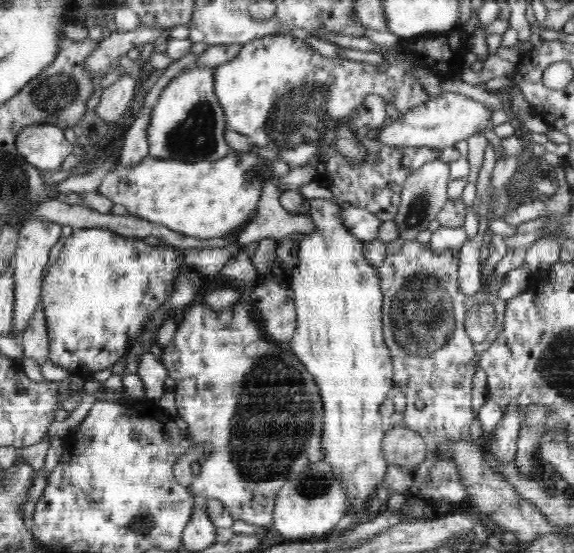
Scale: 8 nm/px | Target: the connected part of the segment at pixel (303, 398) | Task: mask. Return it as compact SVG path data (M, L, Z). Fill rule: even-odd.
M193 301L189 306L181 310L178 320L178 331L175 339L163 349L164 355L160 358L162 364L168 370L168 376L176 382L173 389L176 398L177 417L182 418L188 426L188 435L192 445L185 454L182 454L174 464L173 472L177 482L187 487L198 499L203 501L207 498L214 498L222 502L226 511L235 521L245 521L261 528L263 531L273 525L273 511L275 497L284 487L286 482L292 481L301 471L304 471L310 464L323 460L323 449L321 448L323 423L324 423L324 404L314 381L314 378L306 371L306 368L292 354L292 351L283 344L270 342L262 333L261 327L254 319L248 305L236 303L231 307L221 311L212 311L205 304L197 304ZM200 443L210 443L210 451L204 453Z

